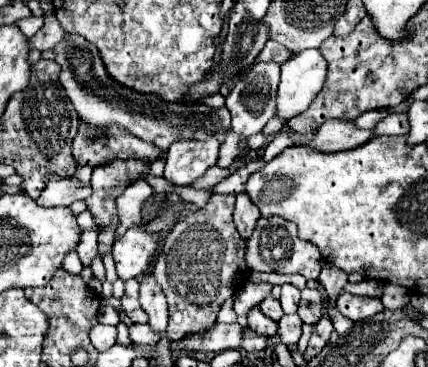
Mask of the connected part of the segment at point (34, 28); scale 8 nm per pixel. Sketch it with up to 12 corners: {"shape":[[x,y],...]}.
{"shape":[[30,16],[16,22],[26,38],[40,30],[44,18]]}

